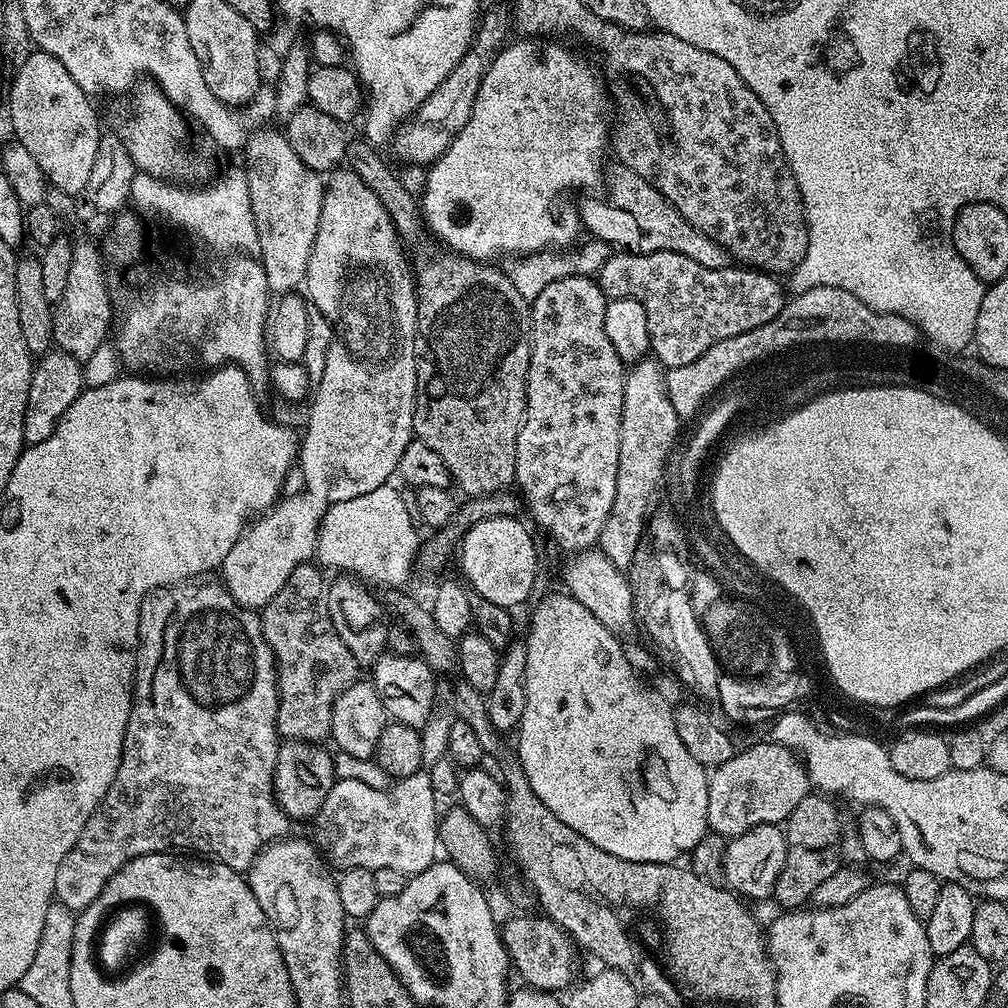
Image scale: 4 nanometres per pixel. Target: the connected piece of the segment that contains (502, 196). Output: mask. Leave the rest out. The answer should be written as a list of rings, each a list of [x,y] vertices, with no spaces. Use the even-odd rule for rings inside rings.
[[[520,38],[517,44],[512,42],[501,48],[493,58],[491,66],[486,70],[486,74],[478,86],[478,98],[474,102],[470,122],[466,122],[466,126],[462,126],[462,130],[450,142],[447,150],[439,158],[433,160],[427,169],[422,189],[424,197],[421,195],[418,200],[427,231],[437,241],[445,240],[448,243],[445,245],[451,251],[459,252],[460,255],[468,256],[472,260],[485,262],[495,261],[497,259],[495,256],[499,252],[505,252],[508,258],[512,258],[517,254],[543,252],[555,249],[557,246],[575,245],[581,239],[579,236],[580,232],[582,233],[582,221],[579,211],[573,205],[572,208],[568,205],[568,192],[574,191],[575,188],[592,188],[599,180],[601,183],[602,173],[605,171],[604,151],[609,151],[610,148],[610,92],[606,87],[605,77],[599,71],[597,72],[582,57],[575,56],[564,45],[564,42],[556,38],[545,40]]]

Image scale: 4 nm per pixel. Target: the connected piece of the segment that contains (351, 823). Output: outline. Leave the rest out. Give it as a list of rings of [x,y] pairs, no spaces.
[[[426,770],[397,779],[390,789],[375,790],[358,780],[337,779],[314,817],[313,841],[331,867],[346,869],[396,870],[407,876],[421,873],[435,863],[440,852],[438,797]]]

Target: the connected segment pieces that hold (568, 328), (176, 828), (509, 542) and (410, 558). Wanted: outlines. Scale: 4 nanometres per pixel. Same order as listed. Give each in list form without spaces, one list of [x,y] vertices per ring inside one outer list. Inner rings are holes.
[[[567,276],[558,278],[558,282],[550,282],[538,298],[530,302],[532,321],[530,334],[532,335],[532,353],[530,354],[530,370],[528,371],[528,405],[524,411],[524,420],[518,430],[518,446],[516,447],[516,479],[515,487],[519,495],[528,503],[528,512],[532,520],[540,528],[545,528],[556,539],[560,548],[565,548],[568,554],[575,554],[583,549],[591,548],[599,541],[602,526],[606,526],[606,518],[614,506],[614,494],[618,482],[618,446],[620,445],[620,415],[624,401],[624,377],[626,365],[618,358],[618,350],[606,335],[606,306],[608,297],[605,296],[599,283],[590,276]]]
[[[200,578],[195,582],[181,582],[166,588],[157,588],[155,592],[145,596],[144,605],[140,611],[140,655],[136,661],[136,682],[132,690],[132,709],[130,710],[130,718],[126,726],[126,734],[124,735],[124,745],[122,746],[122,758],[118,766],[118,774],[114,774],[114,782],[110,786],[110,790],[106,790],[106,798],[102,798],[102,802],[94,810],[94,814],[90,814],[90,822],[86,822],[86,826],[82,830],[82,834],[78,838],[78,842],[70,850],[70,854],[66,854],[66,858],[62,858],[62,866],[58,866],[58,878],[54,878],[54,890],[56,891],[55,899],[63,906],[68,908],[73,914],[79,914],[86,910],[86,906],[90,906],[90,902],[94,902],[94,898],[98,898],[98,894],[102,894],[102,886],[106,886],[106,882],[110,882],[110,878],[114,878],[114,874],[118,870],[122,870],[122,866],[126,866],[126,862],[130,862],[139,856],[146,854],[154,854],[155,852],[171,853],[173,850],[184,850],[180,848],[197,848],[197,853],[203,854],[205,857],[211,858],[217,864],[225,864],[234,869],[235,872],[244,874],[251,868],[254,858],[268,844],[273,844],[276,840],[283,840],[289,835],[288,827],[290,821],[288,816],[280,809],[280,803],[276,801],[276,784],[274,782],[274,770],[278,762],[278,750],[282,743],[280,732],[276,728],[276,719],[278,718],[278,702],[280,695],[278,694],[278,682],[276,681],[276,659],[272,653],[272,648],[268,645],[268,639],[264,637],[264,621],[259,611],[251,608],[244,608],[228,593],[228,589],[223,583],[216,578]]]
[[[492,516],[473,524],[461,537],[458,550],[458,560],[460,556],[462,570],[471,584],[469,587],[486,598],[488,602],[509,610],[516,609],[516,606],[527,600],[534,588],[538,574],[538,556],[534,540],[519,520],[513,516]]]
[[[387,484],[370,490],[370,494],[334,503],[328,508],[320,523],[319,537],[316,540],[316,558],[323,567],[330,566],[336,568],[335,571],[353,574],[370,582],[374,580],[386,584],[384,586],[388,588],[404,586],[403,583],[410,576],[412,564],[414,568],[422,540],[421,537],[418,538],[418,526],[409,503],[407,506],[401,494],[392,487],[393,485]]]

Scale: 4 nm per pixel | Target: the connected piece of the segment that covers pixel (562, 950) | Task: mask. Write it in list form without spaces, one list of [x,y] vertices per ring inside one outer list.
[[[537,914],[537,916],[510,917],[505,924],[503,921],[502,939],[515,975],[517,972],[524,979],[521,981],[527,987],[541,988],[544,992],[560,994],[573,983],[572,975],[576,972],[577,949],[568,933],[547,916]]]

